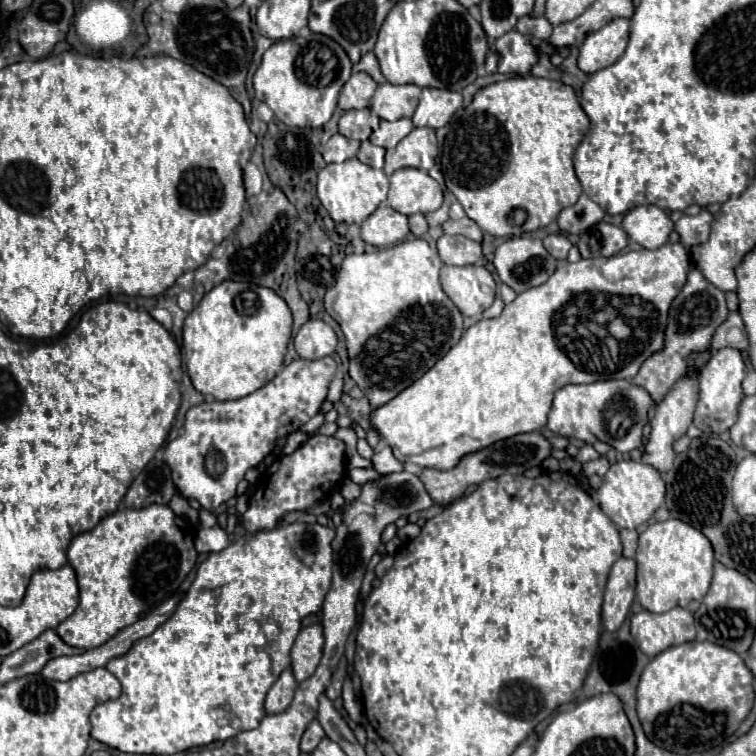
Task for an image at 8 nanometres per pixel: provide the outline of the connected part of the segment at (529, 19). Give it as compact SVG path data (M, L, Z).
M527 15L518 20L516 29L528 37L547 40L552 34L553 26L545 17Z

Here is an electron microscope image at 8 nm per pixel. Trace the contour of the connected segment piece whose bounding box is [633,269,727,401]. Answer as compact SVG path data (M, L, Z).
M691 269L683 291L675 297L669 309L669 323L665 329L665 349L651 355L641 365L633 381L645 387L655 397L655 401L663 399L667 389L685 373L687 351L703 351L703 347L711 343L711 331L715 331L715 327L719 327L719 323L723 323L725 317L727 317L727 305L723 291L711 285L699 269Z

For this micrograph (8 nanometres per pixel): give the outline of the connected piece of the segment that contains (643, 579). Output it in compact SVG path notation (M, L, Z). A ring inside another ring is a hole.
M667 519L649 525L639 535L637 561L637 599L651 613L665 613L673 607L687 607L689 601L701 601L709 591L713 577L713 545L695 527Z

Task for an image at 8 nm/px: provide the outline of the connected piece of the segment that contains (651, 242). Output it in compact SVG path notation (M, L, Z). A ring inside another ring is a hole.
M641 205L631 209L623 219L623 229L629 239L643 245L645 249L657 249L667 243L675 229L667 211L657 205Z

